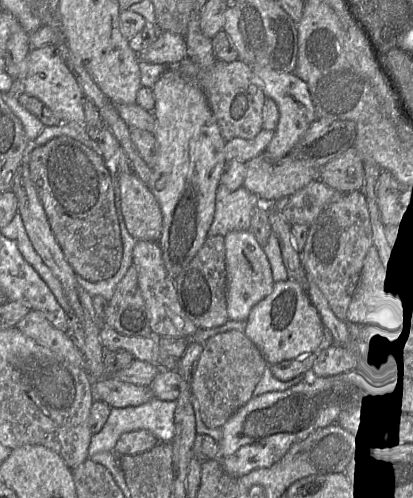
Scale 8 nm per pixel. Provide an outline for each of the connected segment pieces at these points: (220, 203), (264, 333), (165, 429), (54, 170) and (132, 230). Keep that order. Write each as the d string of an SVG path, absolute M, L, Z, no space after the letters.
M219 185L216 192L215 214L208 237L224 236L231 231L250 230L253 210L261 205L261 199L245 187L230 191Z
M293 280L275 282L271 293L252 307L245 335L269 365L303 357L326 343L327 330L306 289Z
M152 398L148 402L136 407L111 409L110 415L103 428L91 437L88 448L89 459L100 452L113 452L121 435L136 430L147 430L160 442L171 443L175 435L175 410L176 401L162 401L156 398Z
M59 136L51 139L42 146L32 147L30 142L30 150L28 151L25 161L28 163L30 179L43 205L53 235L58 242L65 259L73 268L74 272L90 282L99 282L113 277L119 270L121 264L123 257L123 243L116 212L115 190L112 182L112 175L104 157L79 140L69 136Z
M119 173L122 216L128 232L137 241L158 242L163 216L148 187L134 173Z

